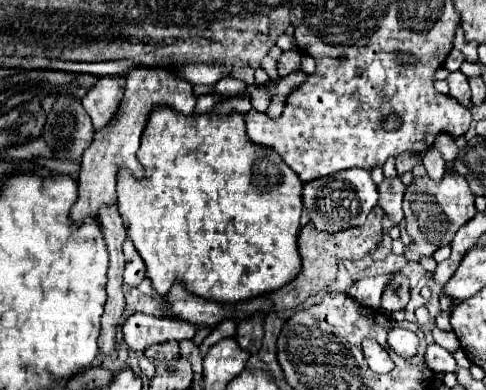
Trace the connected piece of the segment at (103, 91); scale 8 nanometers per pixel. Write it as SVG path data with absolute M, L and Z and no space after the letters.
M110 75L110 79L100 77L100 81L92 87L92 91L88 91L88 95L82 99L82 105L90 115L96 131L104 129L104 125L108 125L116 117L122 101L122 91L124 77Z

